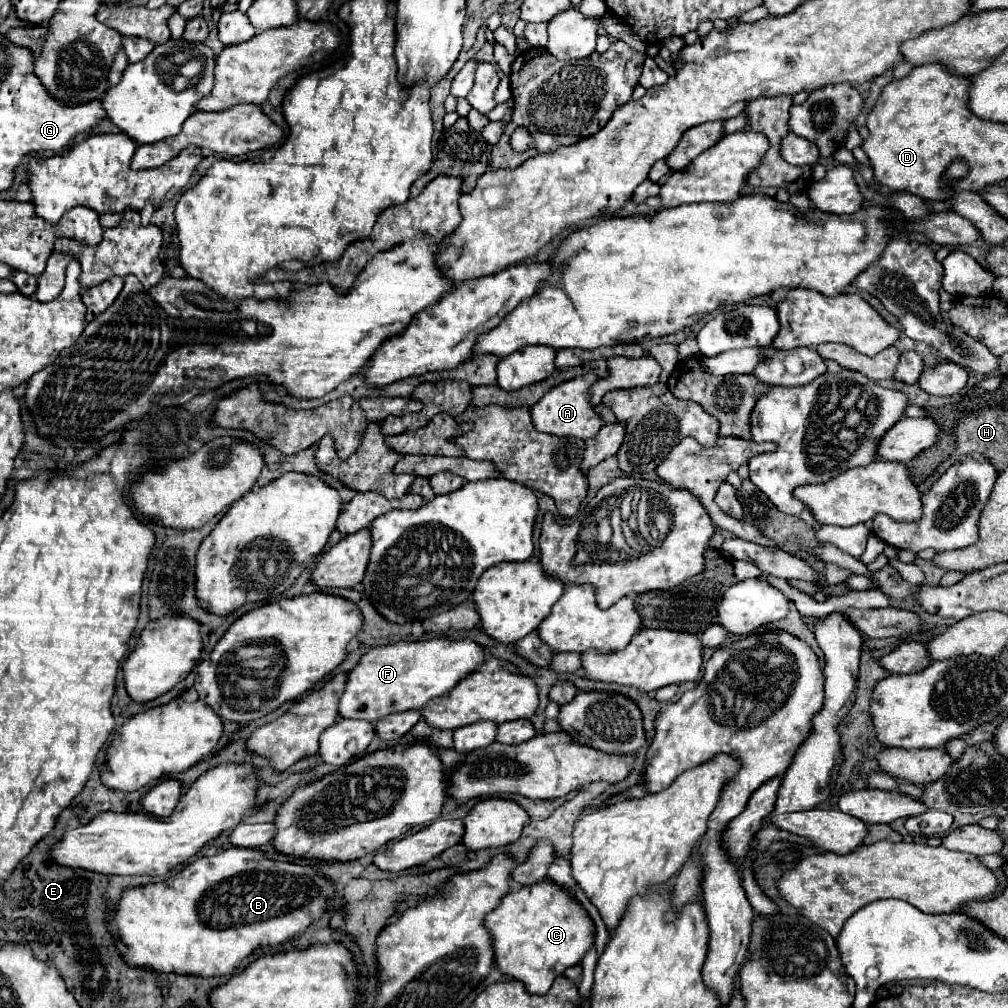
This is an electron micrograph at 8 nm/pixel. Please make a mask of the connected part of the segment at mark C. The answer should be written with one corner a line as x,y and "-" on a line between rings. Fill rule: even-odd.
548,877
524,885
516,893
508,893
500,907
486,915
486,927
494,939
494,955
500,971
522,981
530,993
538,995
544,995
568,967
578,965
592,949
596,937
596,925
588,911
572,897
568,887

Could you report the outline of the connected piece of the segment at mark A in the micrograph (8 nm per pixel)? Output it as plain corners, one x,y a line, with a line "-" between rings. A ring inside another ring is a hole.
586,373
582,377
574,377
566,383
560,383
558,387
552,387
534,407
532,407
532,421
534,427
542,433
558,435
558,437
580,437
580,439
592,439
600,427
604,425
602,417
594,411
592,399
590,399
590,387
598,381
594,373

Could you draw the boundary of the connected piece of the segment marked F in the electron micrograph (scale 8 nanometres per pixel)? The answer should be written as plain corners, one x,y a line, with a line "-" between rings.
444,635
374,647
348,673
346,689
340,697
340,717
376,723
392,713
422,709
430,699
448,693
466,675
472,675
486,657
488,653
480,643
472,639
450,639

